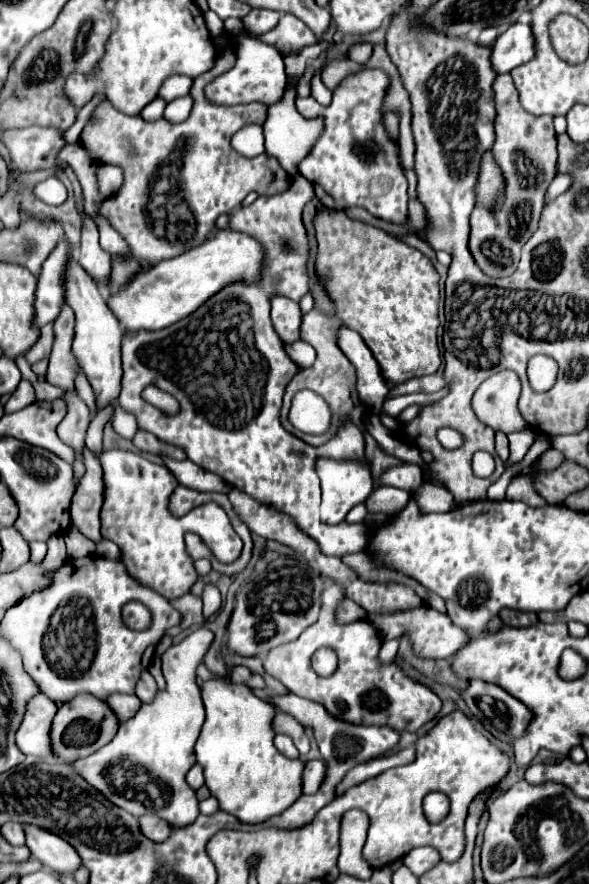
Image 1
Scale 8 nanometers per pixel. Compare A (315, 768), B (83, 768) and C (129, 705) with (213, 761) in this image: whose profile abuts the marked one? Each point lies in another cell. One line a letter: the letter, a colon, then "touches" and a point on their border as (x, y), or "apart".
A: touches (301, 777)
B: touches (201, 725)
C: apart

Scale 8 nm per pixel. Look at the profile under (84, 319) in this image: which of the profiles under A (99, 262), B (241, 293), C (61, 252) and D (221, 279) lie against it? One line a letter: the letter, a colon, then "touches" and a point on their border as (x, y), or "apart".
A: touches (91, 276)
B: touches (121, 368)
C: touches (62, 279)
D: touches (114, 315)

